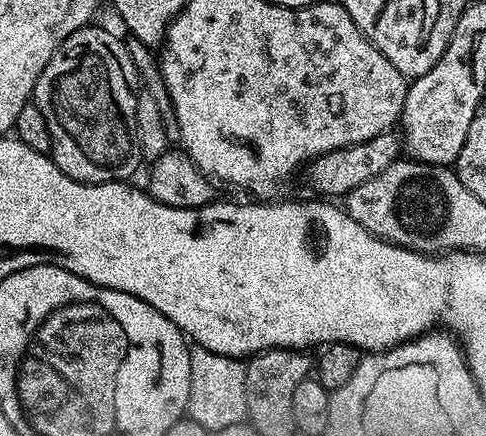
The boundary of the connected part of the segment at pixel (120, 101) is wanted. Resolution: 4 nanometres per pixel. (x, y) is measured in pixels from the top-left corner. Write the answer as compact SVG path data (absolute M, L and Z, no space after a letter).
M89 24L76 30L50 56L46 68L32 89L31 101L46 116L52 137L50 157L66 176L79 182L110 182L134 154L134 112L136 111L136 77L138 71L127 45L119 42L108 30Z

